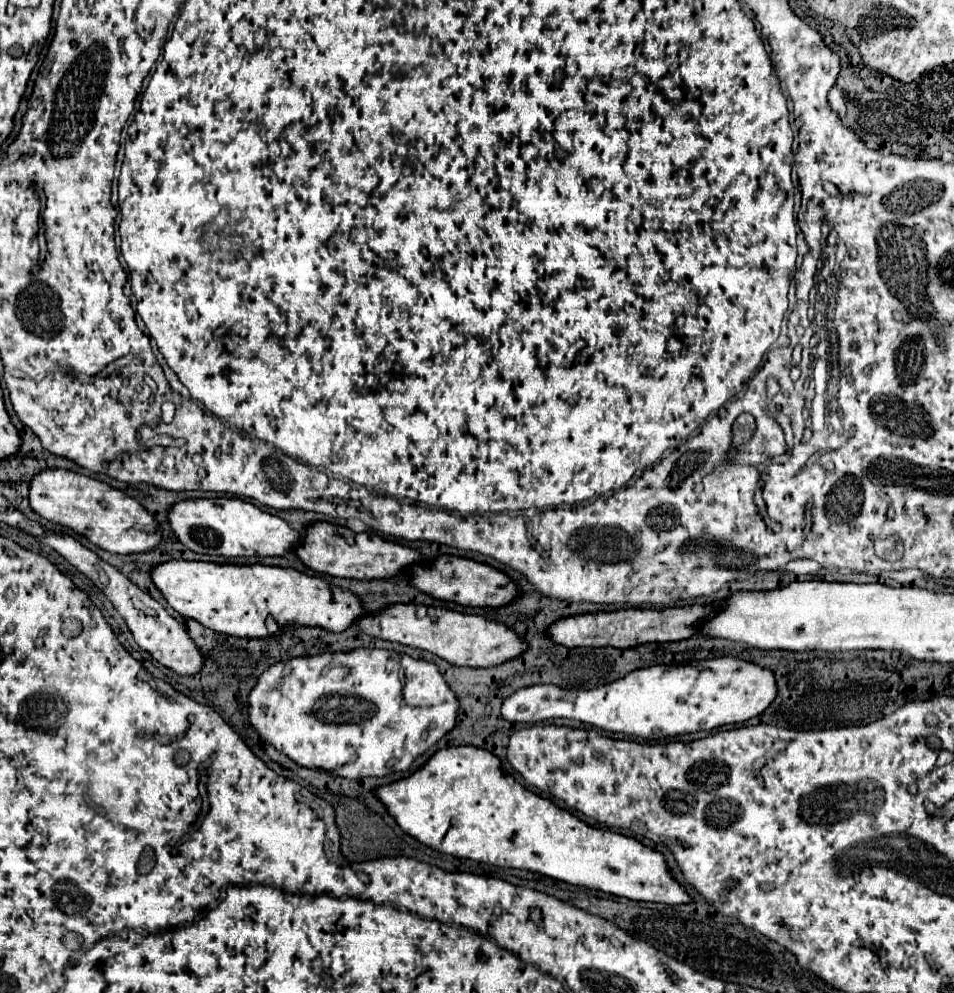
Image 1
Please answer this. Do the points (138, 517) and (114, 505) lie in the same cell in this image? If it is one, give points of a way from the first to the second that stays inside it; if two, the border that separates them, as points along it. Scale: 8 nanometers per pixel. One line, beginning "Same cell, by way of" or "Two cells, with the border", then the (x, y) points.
Same cell, by way of (132, 509)

